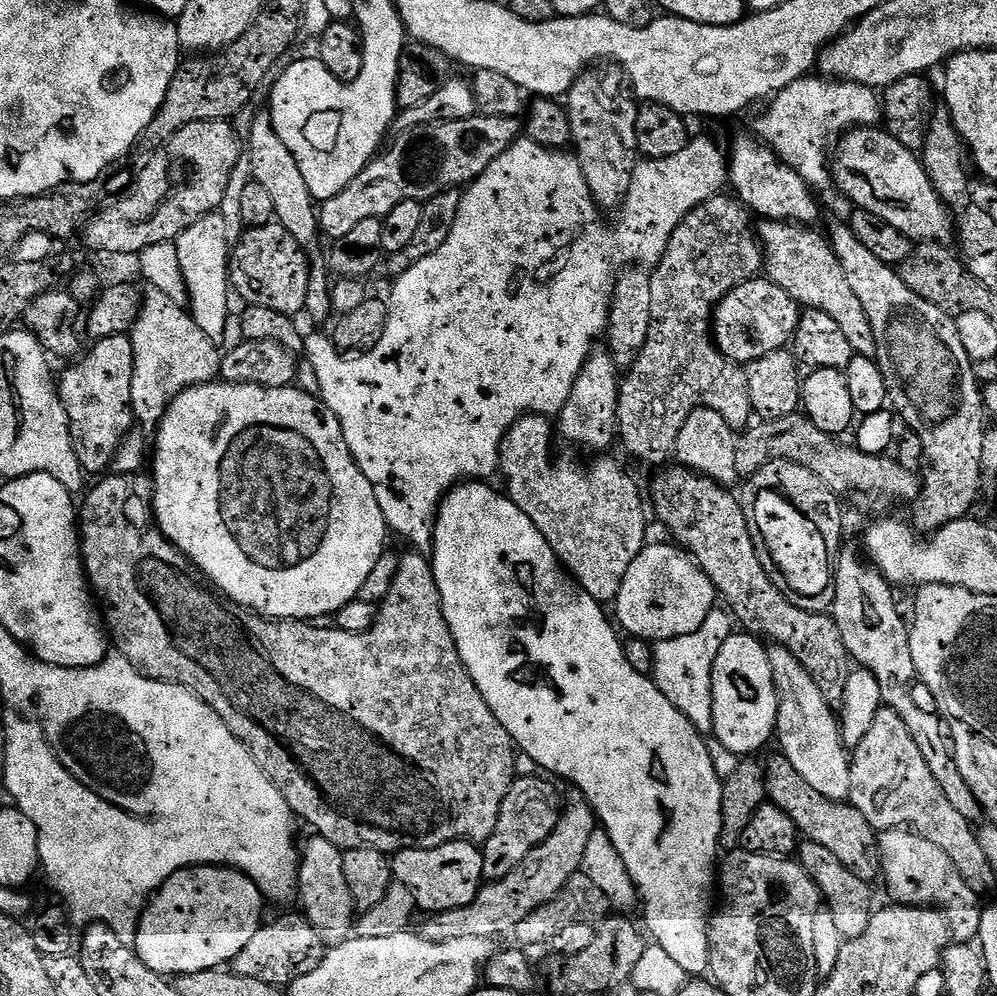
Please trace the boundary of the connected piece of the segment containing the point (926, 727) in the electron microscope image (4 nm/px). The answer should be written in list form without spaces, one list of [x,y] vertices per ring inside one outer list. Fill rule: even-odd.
[[[847,548],[835,557],[834,583],[831,587],[830,615],[838,626],[838,634],[842,634],[849,657],[859,667],[874,674],[880,687],[881,701],[893,708],[902,722],[906,722],[906,730],[910,730],[914,742],[918,742],[918,750],[922,758],[926,758],[926,766],[930,766],[930,774],[934,774],[934,782],[942,786],[942,794],[946,794],[950,806],[954,806],[958,814],[975,818],[981,815],[981,806],[958,770],[951,735],[946,734],[945,729],[944,732],[940,729],[942,716],[934,694],[930,694],[914,666],[908,641],[910,628],[896,609],[896,600],[892,597],[893,585],[857,549],[856,553],[854,549]]]

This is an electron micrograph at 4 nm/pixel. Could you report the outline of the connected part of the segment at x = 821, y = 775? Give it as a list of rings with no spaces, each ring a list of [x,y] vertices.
[[[779,646],[768,648],[768,658],[776,683],[776,696],[780,700],[775,735],[775,739],[780,740],[779,751],[790,762],[790,766],[794,766],[794,770],[798,770],[798,774],[802,774],[802,778],[806,778],[806,782],[818,790],[818,794],[831,800],[847,801],[852,766],[833,705],[826,702],[798,658]]]

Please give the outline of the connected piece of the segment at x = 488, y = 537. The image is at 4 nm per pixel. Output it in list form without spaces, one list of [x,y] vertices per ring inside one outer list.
[[[461,482],[452,489],[451,492],[445,496],[444,501],[440,504],[440,510],[436,513],[434,527],[432,529],[432,539],[430,541],[430,563],[432,566],[432,573],[438,582],[438,594],[442,602],[442,610],[446,622],[452,631],[454,642],[458,646],[458,654],[462,658],[462,662],[466,666],[466,670],[470,674],[470,678],[474,682],[474,686],[478,686],[478,690],[482,694],[482,698],[486,698],[486,702],[490,706],[490,710],[498,718],[498,722],[502,722],[504,729],[510,734],[513,744],[521,753],[524,752],[537,764],[540,769],[545,773],[551,774],[553,777],[561,776],[564,780],[569,780],[574,787],[577,788],[579,795],[588,801],[588,805],[592,807],[593,812],[596,813],[596,819],[602,831],[608,835],[610,842],[614,846],[614,850],[618,850],[618,854],[622,858],[622,862],[626,866],[626,870],[630,874],[630,878],[636,883],[638,889],[639,899],[642,901],[642,908],[644,904],[644,920],[648,923],[647,935],[651,937],[655,944],[662,946],[662,950],[666,950],[666,954],[670,954],[670,958],[674,958],[674,962],[678,962],[678,966],[682,966],[682,970],[686,970],[686,974],[690,978],[700,978],[708,972],[708,922],[710,919],[710,909],[714,904],[714,889],[718,884],[718,856],[716,854],[721,851],[719,844],[719,832],[722,828],[722,794],[723,783],[722,777],[714,770],[714,753],[704,745],[705,737],[697,730],[691,722],[686,718],[686,714],[682,714],[682,710],[678,710],[674,706],[674,702],[670,702],[670,698],[666,698],[666,694],[662,694],[662,690],[656,684],[656,681],[638,674],[638,670],[634,670],[634,666],[630,666],[630,662],[626,662],[626,654],[624,653],[624,646],[621,637],[616,637],[617,629],[614,627],[613,621],[603,612],[601,601],[595,600],[590,594],[586,594],[584,589],[572,579],[571,575],[566,571],[560,559],[554,554],[554,550],[550,546],[550,542],[546,542],[546,538],[538,530],[538,526],[534,526],[534,522],[530,522],[530,518],[526,518],[526,514],[522,514],[522,510],[518,510],[518,506],[514,506],[514,502],[508,499],[503,491],[495,492],[491,488],[491,483],[488,482]]]

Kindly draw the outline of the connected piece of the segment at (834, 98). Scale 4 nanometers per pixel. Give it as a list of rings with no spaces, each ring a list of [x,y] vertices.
[[[809,74],[783,88],[771,97],[768,106],[756,120],[755,135],[813,190],[830,184],[828,139],[854,128],[879,125],[882,120],[882,100],[877,89],[855,84],[853,80],[821,78],[816,74]]]

